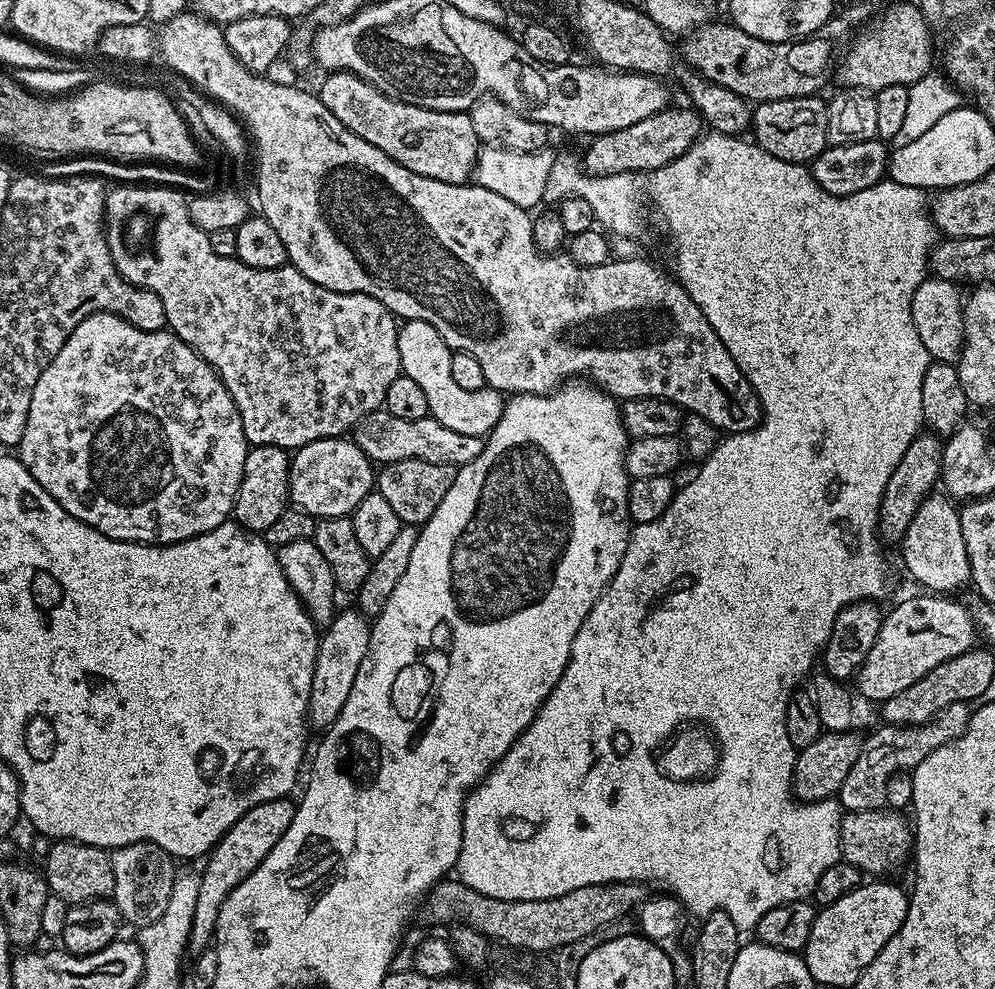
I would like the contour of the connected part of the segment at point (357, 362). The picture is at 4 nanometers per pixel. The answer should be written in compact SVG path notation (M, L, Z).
M116 186L109 191L104 206L104 219L108 233L110 254L114 258L114 266L122 274L124 280L137 284L139 288L150 290L162 298L162 306L166 306L167 327L186 346L190 346L200 357L220 375L221 382L230 390L234 398L234 406L238 406L238 414L242 418L242 430L246 434L249 445L278 446L285 450L295 450L306 446L315 440L344 436L351 433L361 419L372 412L379 412L384 408L386 390L390 390L390 382L398 378L400 359L398 358L398 327L397 317L391 310L382 306L378 298L370 298L366 294L357 292L335 292L326 290L326 286L318 286L318 282L310 282L300 271L291 266L275 268L274 270L258 270L246 266L231 256L219 256L210 250L208 233L204 232L194 222L190 222L188 200L183 191L172 186Z

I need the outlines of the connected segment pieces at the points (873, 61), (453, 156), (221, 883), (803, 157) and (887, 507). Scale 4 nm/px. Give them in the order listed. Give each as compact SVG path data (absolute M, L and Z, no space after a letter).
M915 3L892 4L872 25L870 24L861 27L855 33L856 41L849 46L840 69L838 69L839 64L835 69L835 79L837 76L843 87L864 88L867 92L875 94L881 92L886 86L913 84L933 71L932 35L934 32L928 19Z
M332 70L320 84L318 95L326 110L349 128L358 138L378 146L406 170L434 178L438 182L467 184L476 167L482 141L474 134L474 122L468 112L439 112L395 100L378 90L370 82L358 78L353 72Z
M289 799L271 800L247 811L227 831L215 848L208 854L205 865L201 869L198 892L204 892L204 900L197 897L200 908L221 909L222 902L229 896L230 891L244 881L261 865L270 852L289 829L293 821L295 803Z
M819 95L795 96L789 100L766 100L755 105L750 125L754 143L786 162L807 165L829 147L826 138L828 105Z
M924 430L917 434L906 446L906 454L902 454L902 462L894 466L894 474L890 474L890 482L886 482L884 497L880 503L879 535L883 543L899 545L904 539L906 530L914 518L914 514L922 506L927 496L933 495L940 479L940 463L944 449L941 437L931 431Z

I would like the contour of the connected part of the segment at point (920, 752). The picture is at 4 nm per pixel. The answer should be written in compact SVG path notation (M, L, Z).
M952 704L922 724L880 726L872 737L863 741L858 762L850 766L850 774L846 774L846 782L842 782L838 793L841 809L849 812L874 812L883 809L888 800L888 779L903 768L915 768L918 762L922 762L922 758L934 754L934 750L961 736L972 714L973 709L968 704Z

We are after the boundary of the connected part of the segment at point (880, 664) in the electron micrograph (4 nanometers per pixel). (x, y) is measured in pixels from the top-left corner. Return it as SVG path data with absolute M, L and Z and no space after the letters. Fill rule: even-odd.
M944 594L920 595L924 596L902 601L889 616L887 613L881 619L878 638L854 677L854 684L860 687L866 699L883 702L894 698L894 694L902 694L902 690L926 678L934 666L942 666L942 662L966 654L977 643L978 629L967 607L963 608L956 598Z

